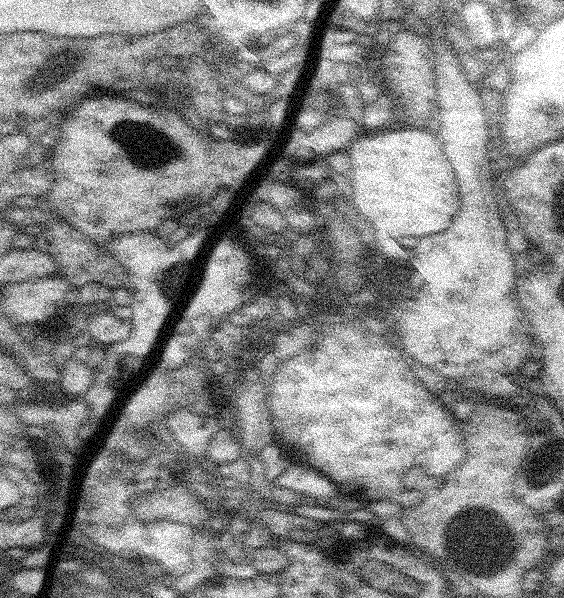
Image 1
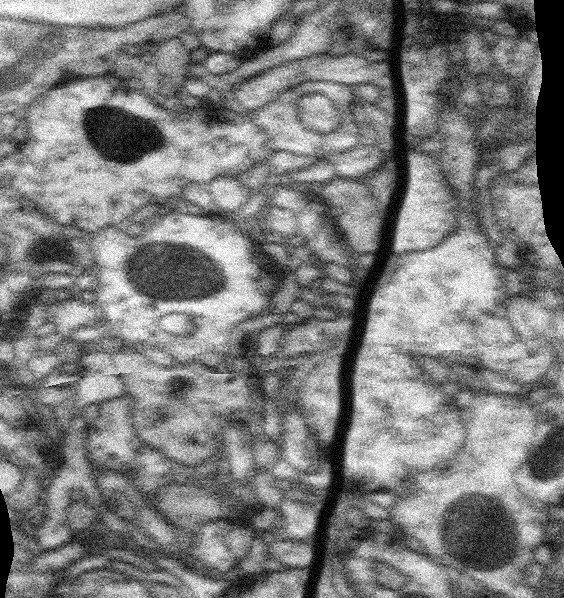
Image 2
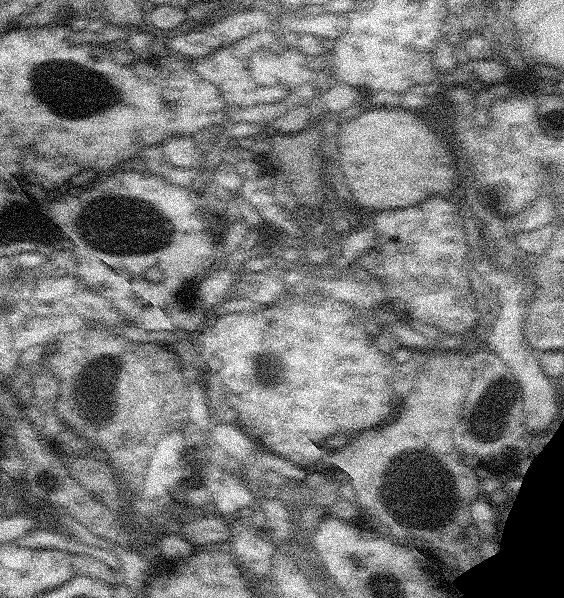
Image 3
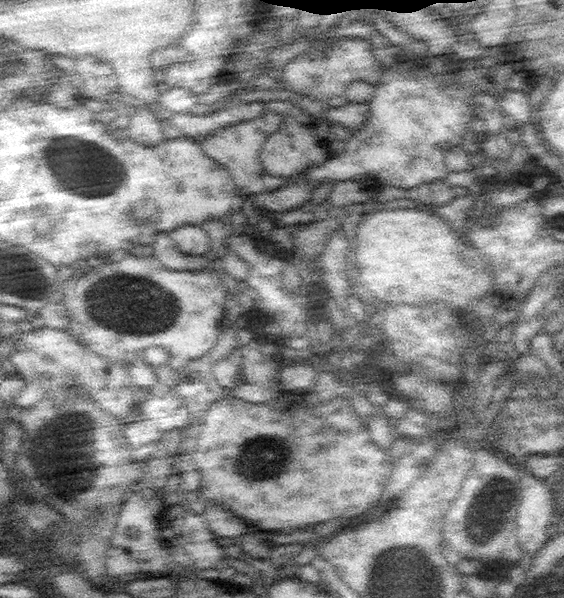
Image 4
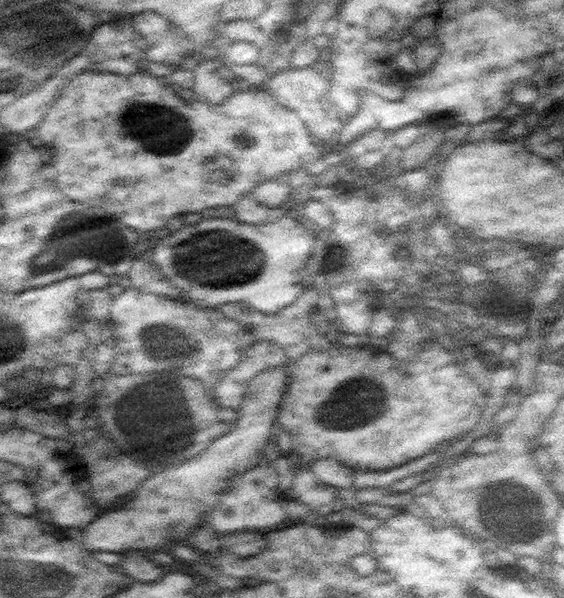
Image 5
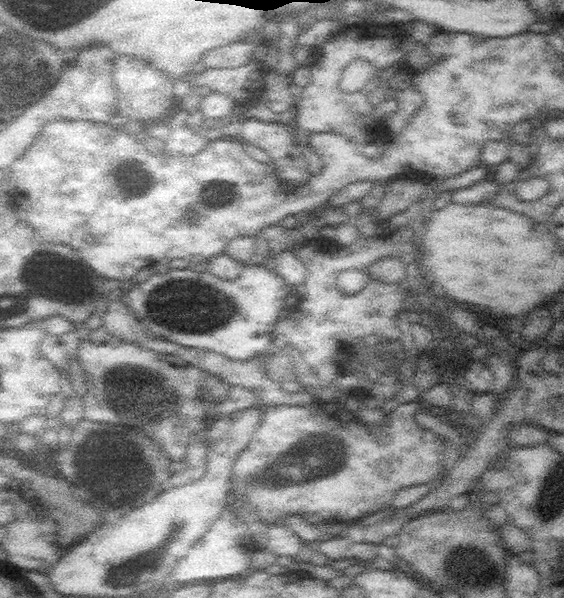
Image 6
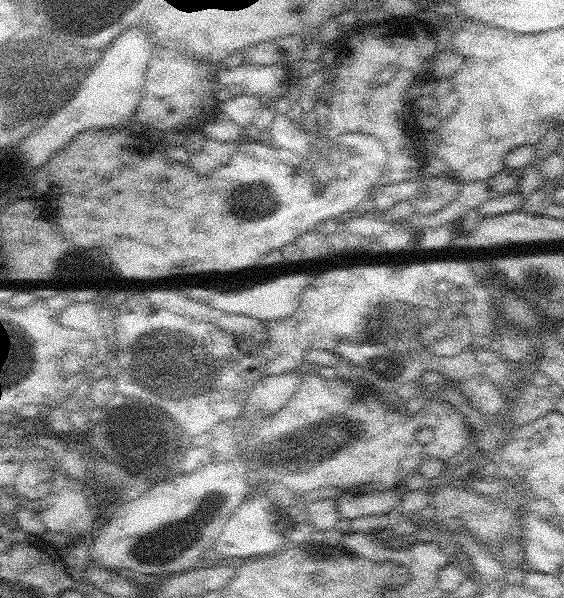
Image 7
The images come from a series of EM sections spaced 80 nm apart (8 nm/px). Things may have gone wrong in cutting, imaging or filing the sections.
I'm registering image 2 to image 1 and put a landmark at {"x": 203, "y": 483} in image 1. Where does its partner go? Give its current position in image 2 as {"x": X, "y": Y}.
{"x": 245, "y": 480}

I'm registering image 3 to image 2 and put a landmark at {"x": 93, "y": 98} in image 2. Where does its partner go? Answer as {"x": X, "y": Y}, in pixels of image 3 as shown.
{"x": 41, "y": 52}

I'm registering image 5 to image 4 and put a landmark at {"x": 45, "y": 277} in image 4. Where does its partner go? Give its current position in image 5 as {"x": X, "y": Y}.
{"x": 126, "y": 240}

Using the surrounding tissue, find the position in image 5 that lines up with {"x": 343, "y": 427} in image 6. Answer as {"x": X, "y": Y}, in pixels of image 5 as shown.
{"x": 378, "y": 374}

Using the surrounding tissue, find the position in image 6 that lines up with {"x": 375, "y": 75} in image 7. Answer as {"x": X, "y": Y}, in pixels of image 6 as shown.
{"x": 345, "y": 76}

